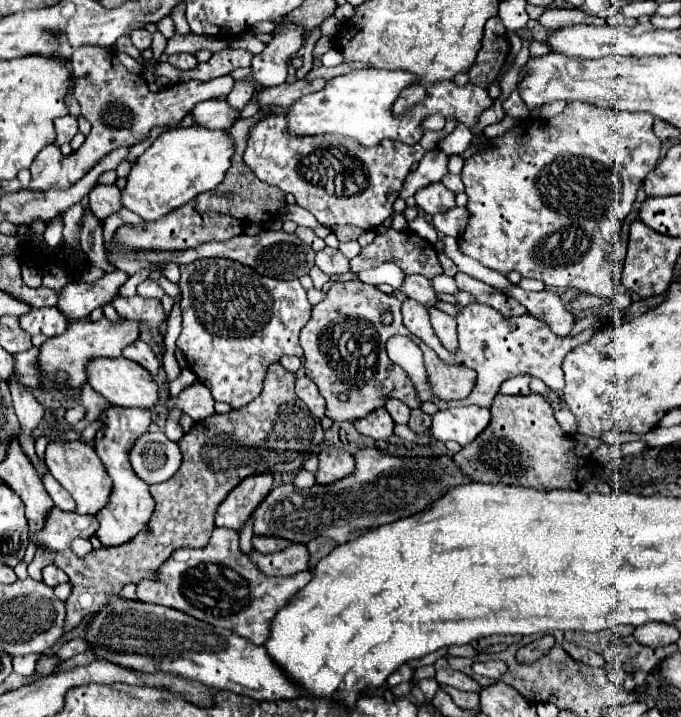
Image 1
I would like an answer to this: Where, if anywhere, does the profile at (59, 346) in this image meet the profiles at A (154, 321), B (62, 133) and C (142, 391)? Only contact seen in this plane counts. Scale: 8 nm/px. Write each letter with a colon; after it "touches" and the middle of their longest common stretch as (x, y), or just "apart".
A: touches (133, 320)
B: apart
C: touches (97, 358)

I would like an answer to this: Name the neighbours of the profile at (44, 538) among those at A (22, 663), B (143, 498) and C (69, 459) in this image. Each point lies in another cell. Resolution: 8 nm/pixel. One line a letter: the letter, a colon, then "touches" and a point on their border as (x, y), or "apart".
A: apart
B: touches (98, 523)
C: touches (84, 514)

